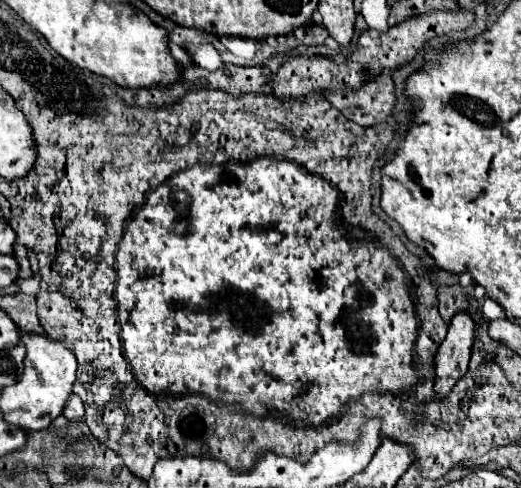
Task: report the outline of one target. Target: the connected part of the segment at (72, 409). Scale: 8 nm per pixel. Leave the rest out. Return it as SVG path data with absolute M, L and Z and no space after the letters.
M72 393L72 397L68 397L68 405L64 405L64 417L76 421L76 419L84 419L84 405L80 401L80 397L76 393Z

